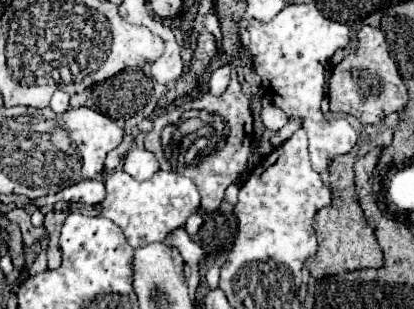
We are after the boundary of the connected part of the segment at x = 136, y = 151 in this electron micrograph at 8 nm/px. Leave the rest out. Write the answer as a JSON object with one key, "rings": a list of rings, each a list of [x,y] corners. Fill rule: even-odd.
{"rings":[[[132,147],[126,157],[124,157],[124,171],[134,177],[136,181],[144,181],[144,179],[150,179],[156,171],[158,171],[158,161],[156,157],[146,151],[146,149],[140,149],[140,147]]]}

